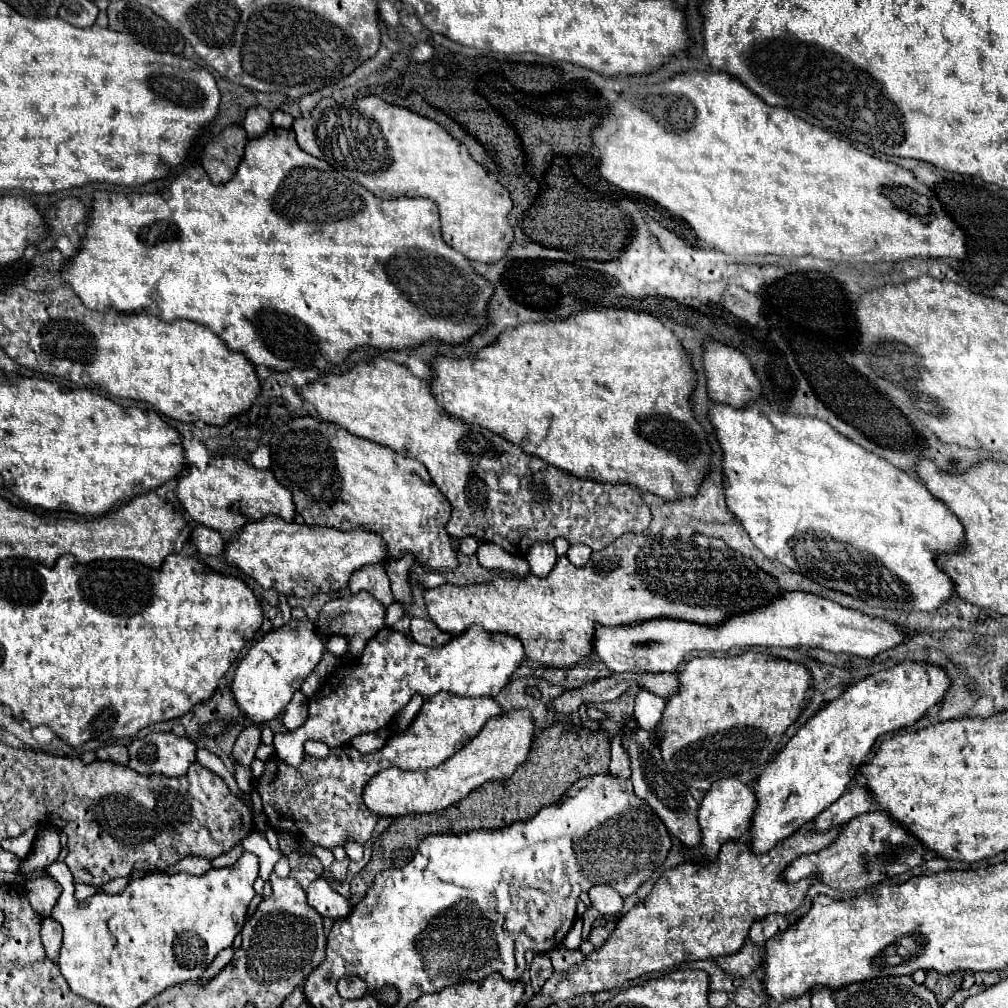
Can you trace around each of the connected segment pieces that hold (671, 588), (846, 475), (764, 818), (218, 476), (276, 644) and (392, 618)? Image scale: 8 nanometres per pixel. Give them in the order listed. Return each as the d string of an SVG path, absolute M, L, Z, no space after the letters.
M627 533L627 535L621 535L615 543L611 543L609 547L605 547L603 551L597 551L591 555L589 563L585 567L575 567L567 557L561 557L557 559L553 571L545 577L545 579L539 579L535 575L527 575L525 579L503 579L503 577L497 577L493 583L485 583L485 585L469 585L469 587L457 587L457 585L439 585L435 589L427 589L425 591L425 605L427 605L427 611L429 611L429 617L447 633L451 635L461 635L463 631L467 631L471 625L477 625L489 633L507 633L507 635L513 635L517 637L521 643L523 643L523 649L525 649L525 659L527 661L533 661L537 665L545 665L545 667L559 667L559 669L567 669L567 667L575 667L579 661L587 659L587 657L593 657L593 633L595 633L595 627L597 625L607 625L607 627L621 627L621 625L635 625L635 623L643 623L643 621L651 621L651 619L679 619L679 621L691 621L691 623L699 623L699 625L709 625L709 627L717 627L719 623L727 621L727 617L733 617L733 615L741 615L741 613L747 613L747 611L755 611L763 605L769 603L769 599L773 597L779 597L781 595L781 587L777 585L777 581L767 575L763 569L759 569L749 557L743 557L739 555L737 551L729 549L721 539L701 539L705 543L683 543L687 547L681 547L681 539L663 539L661 535L647 535L647 533L641 533L637 537L637 533Z
M753 401L751 405L747 405L745 409L733 409L731 405L721 405L715 403L711 407L709 419L717 431L717 439L725 451L725 497L727 497L727 505L731 509L731 513L737 517L737 521L745 527L745 531L749 533L753 545L757 549L761 549L769 559L779 561L781 565L785 565L791 571L799 571L801 575L817 581L819 585L827 587L827 589L835 589L835 591L843 591L847 595L853 595L857 599L867 601L869 607L881 607L881 609L897 609L897 611L935 611L937 607L941 607L943 603L947 603L951 599L951 595L955 593L955 585L951 583L951 577L939 569L937 565L937 555L945 553L945 555L953 555L959 553L967 547L965 541L965 531L963 525L959 523L959 519L955 519L955 515L951 515L951 509L945 507L943 501L935 499L927 487L923 487L923 483L911 475L907 475L903 469L891 465L887 459L863 449L861 445L853 443L851 439L847 439L845 435L837 433L829 423L813 419L813 417L795 417L795 415L787 415L787 413L775 413L767 403L763 401Z
M905 661L849 685L839 699L823 705L759 773L753 787L757 809L749 829L751 851L761 855L771 851L781 839L835 803L853 779L855 767L865 763L877 737L913 725L933 705L941 703L947 687L949 677L943 669Z
M211 459L205 471L197 467L189 467L189 475L177 479L177 497L183 503L183 509L197 519L197 523L215 529L223 535L237 533L245 523L263 519L267 515L277 515L285 521L295 519L295 505L291 499L291 491L287 491L275 475L267 471L255 469L251 463L243 459Z
M291 621L285 627L273 629L263 635L241 659L231 683L233 699L239 711L253 723L269 723L285 711L293 693L301 687L303 679L315 669L325 653L325 639L315 633L313 621Z
M399 601L391 603L387 607L387 627L391 627L393 623L397 623L401 617L403 617L403 605Z

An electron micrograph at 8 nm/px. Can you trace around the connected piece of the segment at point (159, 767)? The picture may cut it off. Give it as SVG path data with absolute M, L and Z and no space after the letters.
M151 731L145 737L135 737L129 745L129 767L133 767L137 773L151 775L151 773L163 773L167 777L181 777L187 773L189 765L195 761L195 743L189 737L177 737L175 733L167 731Z

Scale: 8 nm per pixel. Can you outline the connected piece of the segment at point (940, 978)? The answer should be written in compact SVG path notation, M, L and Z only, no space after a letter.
M929 971L923 985L929 991L933 991L935 997L939 999L939 1005L943 1005L961 987L961 981L963 981L963 971L955 971L955 973L949 973L949 975Z

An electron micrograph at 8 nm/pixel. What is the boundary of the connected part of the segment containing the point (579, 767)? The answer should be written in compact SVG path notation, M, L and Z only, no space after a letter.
M553 723L535 735L531 743L529 757L525 765L521 763L517 771L505 779L495 783L485 783L483 787L471 791L467 797L457 801L455 805L425 815L405 815L393 819L393 823L381 833L381 837L373 843L371 861L351 879L351 905L357 905L365 891L369 889L375 875L387 867L405 867L415 855L419 843L427 835L457 835L469 833L473 829L503 829L517 821L527 821L539 813L541 807L555 805L565 791L583 777L599 775L609 771L609 733L607 731L589 731L585 727L575 727L567 723Z

